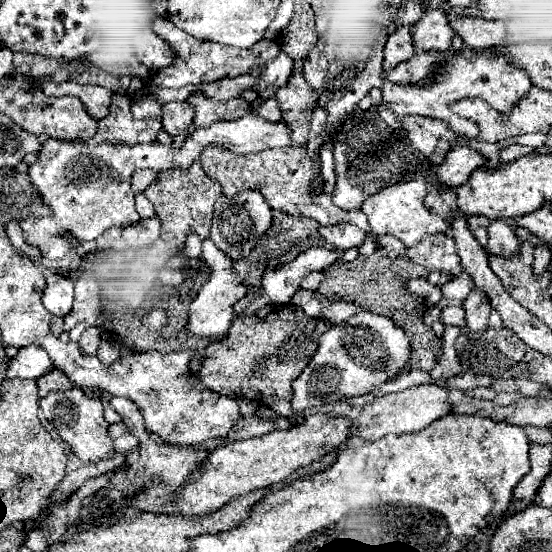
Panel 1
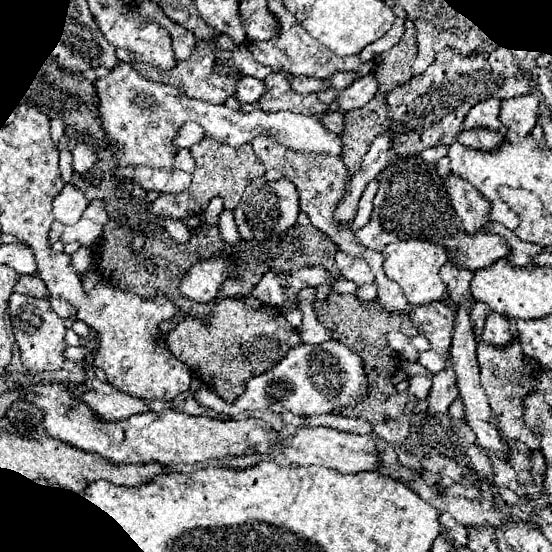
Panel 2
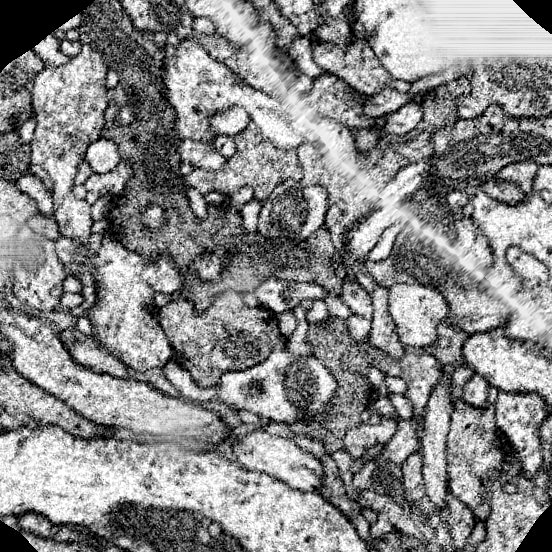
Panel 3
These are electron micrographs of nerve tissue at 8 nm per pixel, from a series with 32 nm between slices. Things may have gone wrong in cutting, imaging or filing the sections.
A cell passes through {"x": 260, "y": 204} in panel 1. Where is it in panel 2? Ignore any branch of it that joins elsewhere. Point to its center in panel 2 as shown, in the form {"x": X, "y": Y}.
{"x": 265, "y": 209}

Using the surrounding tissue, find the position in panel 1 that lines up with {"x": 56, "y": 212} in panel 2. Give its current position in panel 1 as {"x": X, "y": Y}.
{"x": 49, "y": 306}

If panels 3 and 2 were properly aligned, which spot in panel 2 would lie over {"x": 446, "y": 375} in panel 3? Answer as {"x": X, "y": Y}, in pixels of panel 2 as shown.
{"x": 461, "y": 320}

